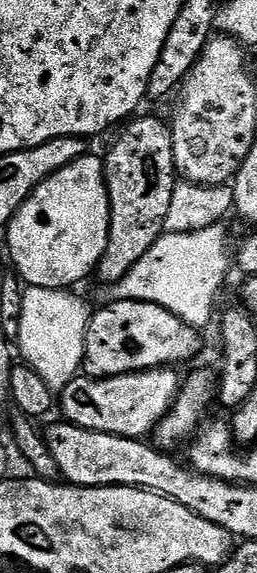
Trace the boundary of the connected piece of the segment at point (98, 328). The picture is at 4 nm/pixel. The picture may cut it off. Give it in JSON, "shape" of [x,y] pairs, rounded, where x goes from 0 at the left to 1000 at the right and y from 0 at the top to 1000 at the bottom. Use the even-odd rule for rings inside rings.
{"shape":[[[444,524],[412,529],[412,538],[393,538],[358,546],[346,553],[346,572],[331,579],[331,632],[323,637],[327,654],[350,660],[405,660],[412,656],[475,656],[498,649],[572,649],[584,642],[638,642],[646,639],[689,639],[700,628],[735,628],[782,607],[786,581],[743,571],[712,555],[665,548],[665,541],[634,541],[634,534],[588,527],[541,527],[537,524]]]}

